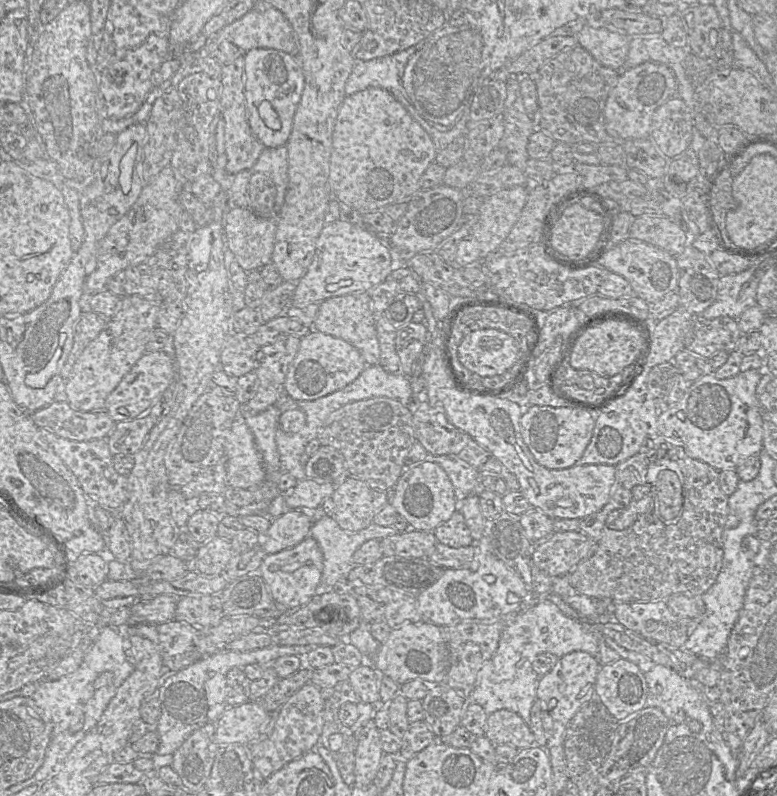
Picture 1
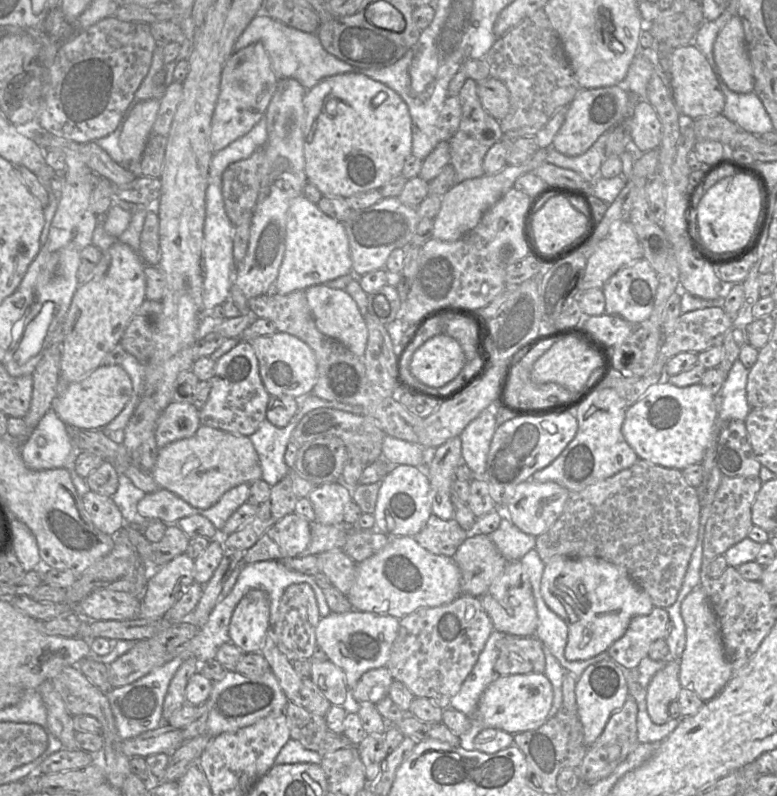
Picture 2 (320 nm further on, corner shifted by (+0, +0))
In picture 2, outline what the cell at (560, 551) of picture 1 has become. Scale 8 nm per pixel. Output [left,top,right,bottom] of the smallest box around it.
[452,534,508,597]

